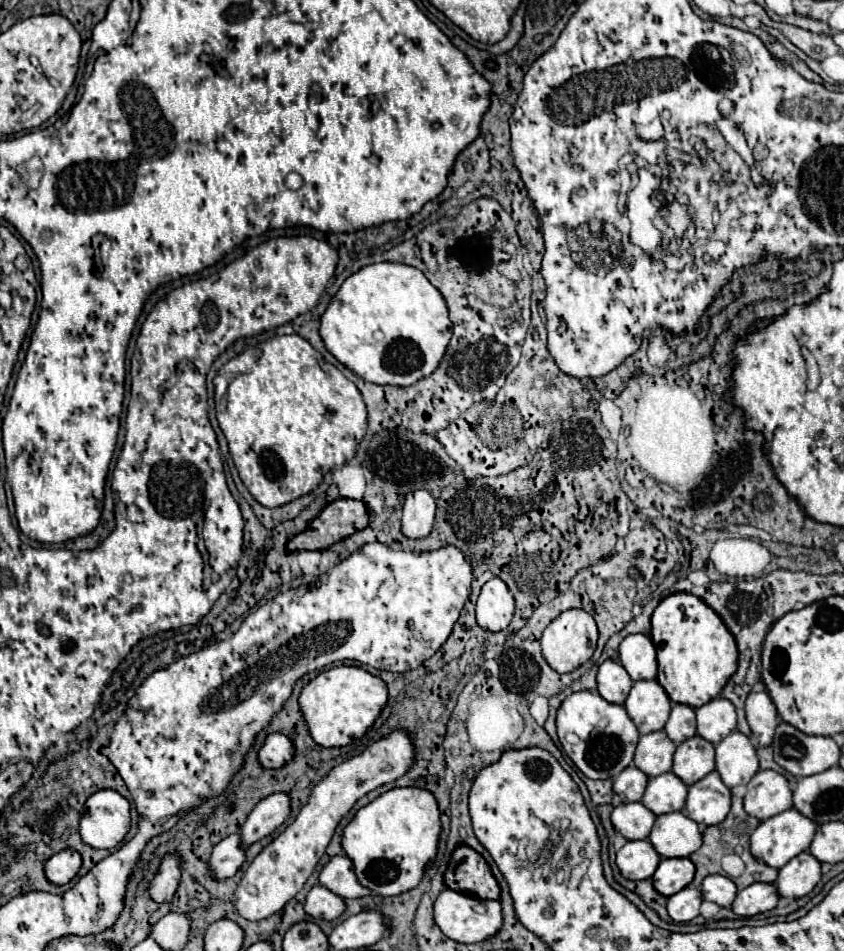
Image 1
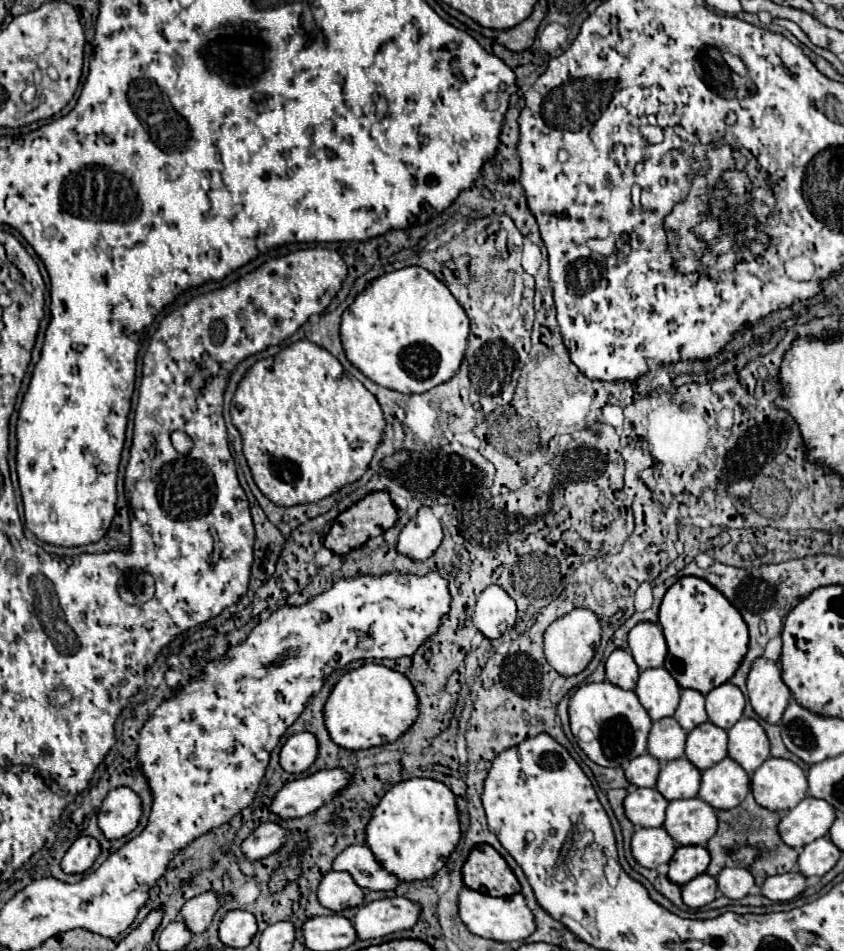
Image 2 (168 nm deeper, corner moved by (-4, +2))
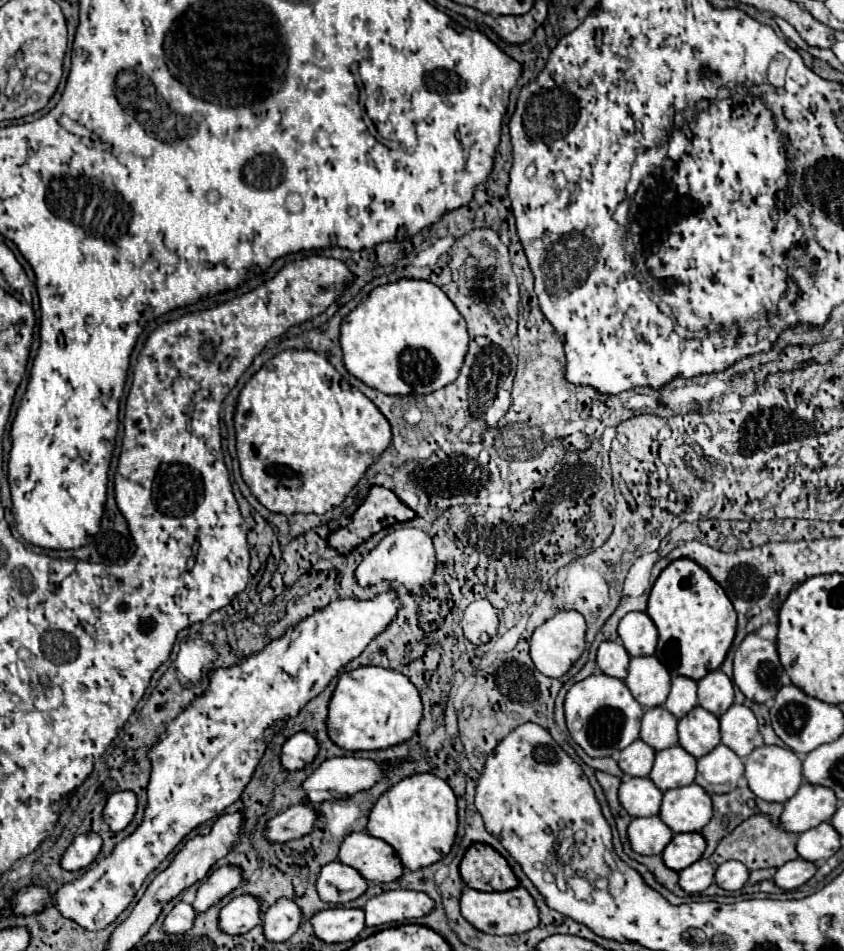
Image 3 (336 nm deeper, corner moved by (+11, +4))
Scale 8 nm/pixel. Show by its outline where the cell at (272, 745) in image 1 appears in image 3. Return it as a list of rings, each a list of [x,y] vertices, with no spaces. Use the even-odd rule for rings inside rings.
[[[308,732],[294,734],[284,744],[282,766],[286,770],[292,770],[292,772],[294,770],[302,770],[302,768],[306,768],[308,764],[314,762],[318,752],[320,752],[320,744],[318,744],[318,740],[312,734],[308,734]]]

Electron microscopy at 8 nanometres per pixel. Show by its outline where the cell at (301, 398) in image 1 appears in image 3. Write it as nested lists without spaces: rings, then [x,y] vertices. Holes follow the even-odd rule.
[[[288,350],[266,362],[240,392],[234,424],[244,482],[262,506],[280,514],[326,514],[340,506],[392,440],[390,424],[374,402],[358,388],[352,390],[336,368],[312,350]]]

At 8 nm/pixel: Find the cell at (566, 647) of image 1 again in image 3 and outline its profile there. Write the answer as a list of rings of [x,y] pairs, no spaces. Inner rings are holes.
[[[576,610],[558,612],[554,618],[546,620],[542,626],[538,626],[530,638],[530,656],[534,660],[534,666],[550,678],[564,676],[572,668],[572,664],[582,656],[582,652],[586,648],[584,634],[586,634],[586,622],[580,612],[576,612]]]

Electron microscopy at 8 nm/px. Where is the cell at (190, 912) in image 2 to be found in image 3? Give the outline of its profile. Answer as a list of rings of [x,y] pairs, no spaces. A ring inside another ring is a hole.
[[[228,864],[228,866],[220,866],[216,868],[210,878],[198,888],[196,900],[194,900],[194,910],[196,912],[204,912],[208,910],[212,904],[220,902],[226,894],[230,894],[234,888],[238,888],[242,884],[242,868],[236,864]]]

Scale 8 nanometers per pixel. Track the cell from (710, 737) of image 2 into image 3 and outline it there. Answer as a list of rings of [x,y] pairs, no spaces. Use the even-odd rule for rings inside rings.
[[[702,706],[692,708],[684,718],[680,718],[678,736],[684,750],[702,758],[720,744],[720,724],[716,714],[704,710]]]

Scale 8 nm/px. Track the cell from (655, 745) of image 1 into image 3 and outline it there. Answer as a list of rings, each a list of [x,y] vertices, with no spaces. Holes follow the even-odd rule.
[[[664,706],[648,708],[642,716],[640,738],[644,742],[648,742],[654,750],[664,750],[668,746],[676,746],[678,744],[676,724],[678,724],[678,720]]]

